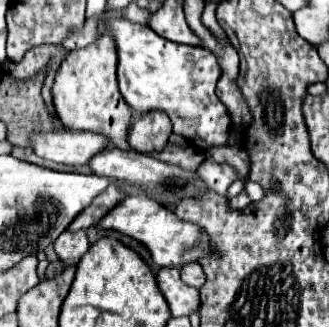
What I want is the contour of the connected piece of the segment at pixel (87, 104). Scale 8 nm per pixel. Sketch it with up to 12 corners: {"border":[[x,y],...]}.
{"border":[[102,35],[68,53],[52,85],[64,129],[130,151],[132,109]]}

